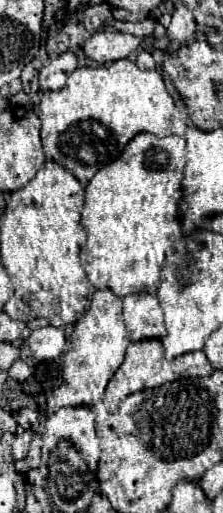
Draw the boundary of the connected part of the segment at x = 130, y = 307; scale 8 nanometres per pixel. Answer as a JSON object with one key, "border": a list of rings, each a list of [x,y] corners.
{"border":[[[133,293],[121,299],[123,323],[131,341],[161,339],[165,335],[157,297],[149,293]]]}

